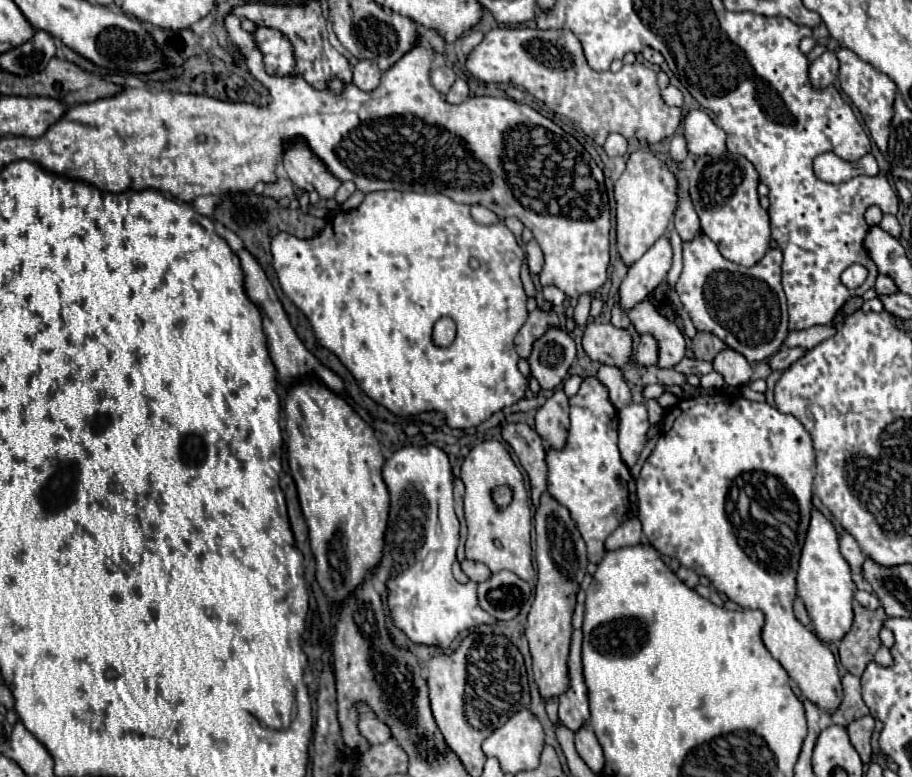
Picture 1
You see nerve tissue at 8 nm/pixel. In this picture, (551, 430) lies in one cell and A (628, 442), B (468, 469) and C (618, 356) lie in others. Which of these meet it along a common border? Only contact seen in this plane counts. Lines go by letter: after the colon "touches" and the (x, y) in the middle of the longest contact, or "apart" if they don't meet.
A: apart
B: apart
C: apart

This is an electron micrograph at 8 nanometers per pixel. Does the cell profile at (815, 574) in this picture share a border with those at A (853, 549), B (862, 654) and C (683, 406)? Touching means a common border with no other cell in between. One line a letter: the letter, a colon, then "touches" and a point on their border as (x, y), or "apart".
A: touches (841, 555)
B: touches (851, 624)
C: touches (800, 552)

